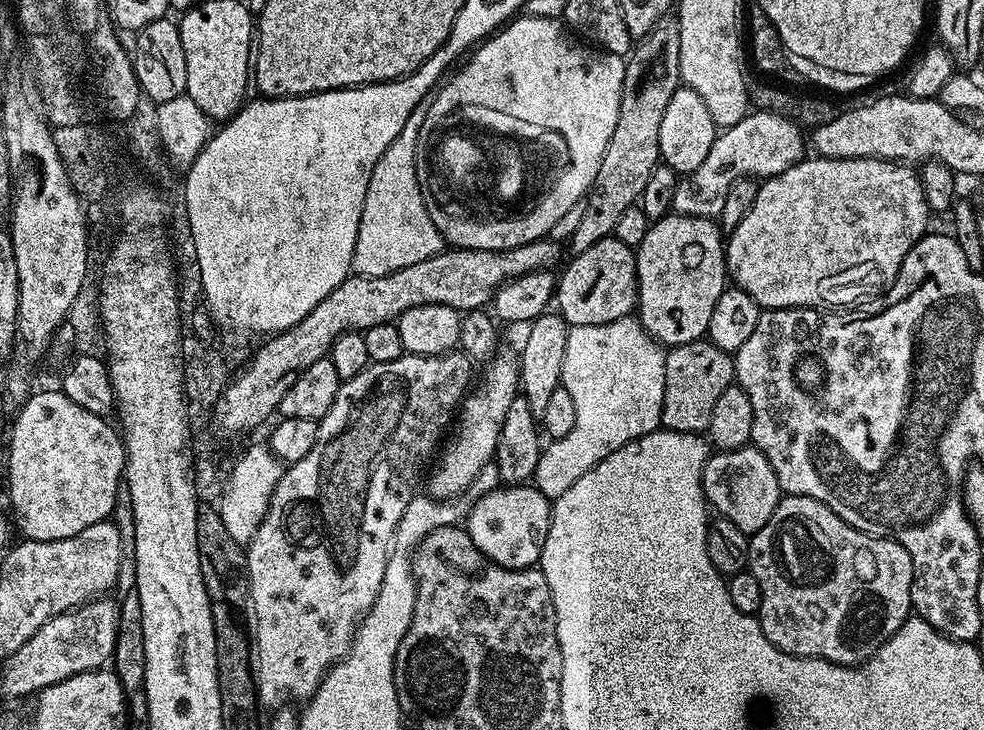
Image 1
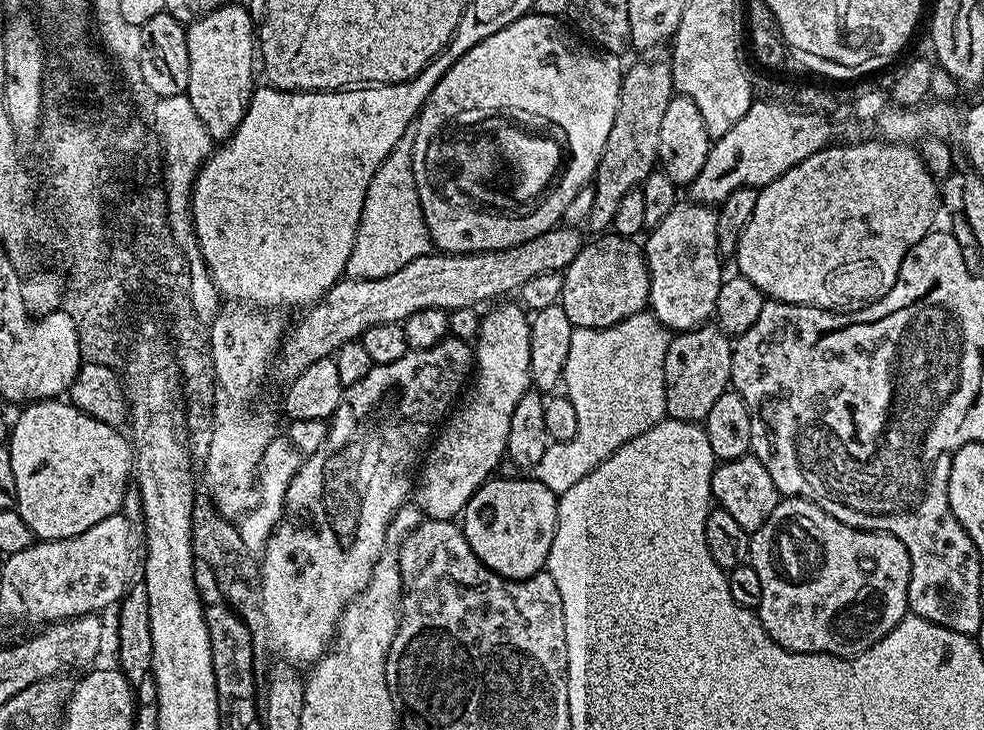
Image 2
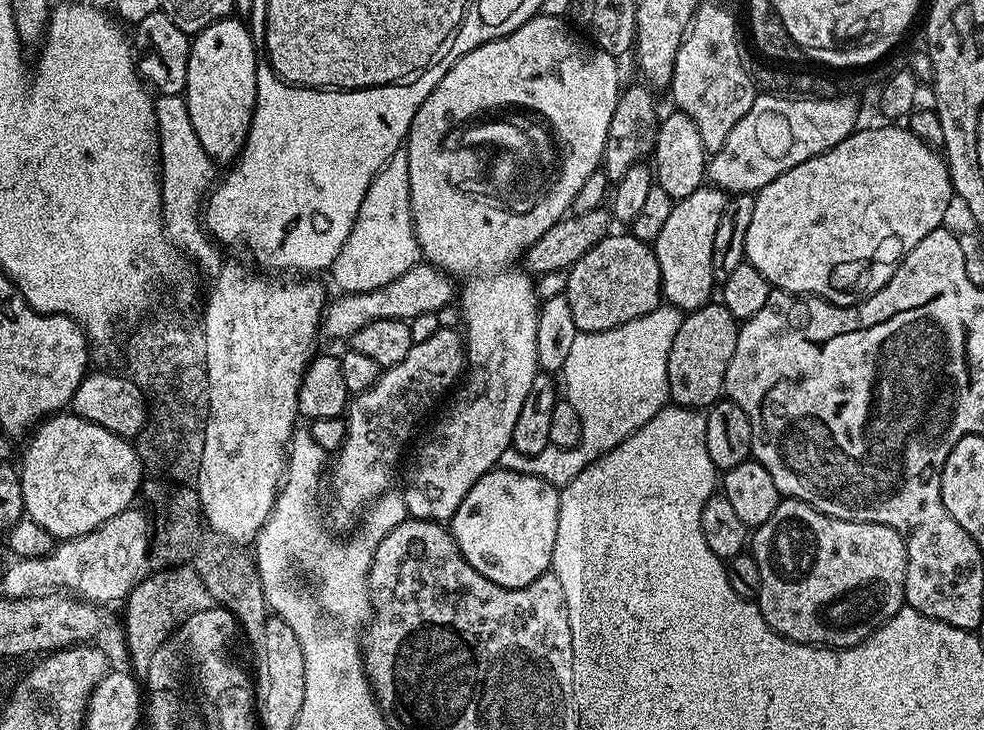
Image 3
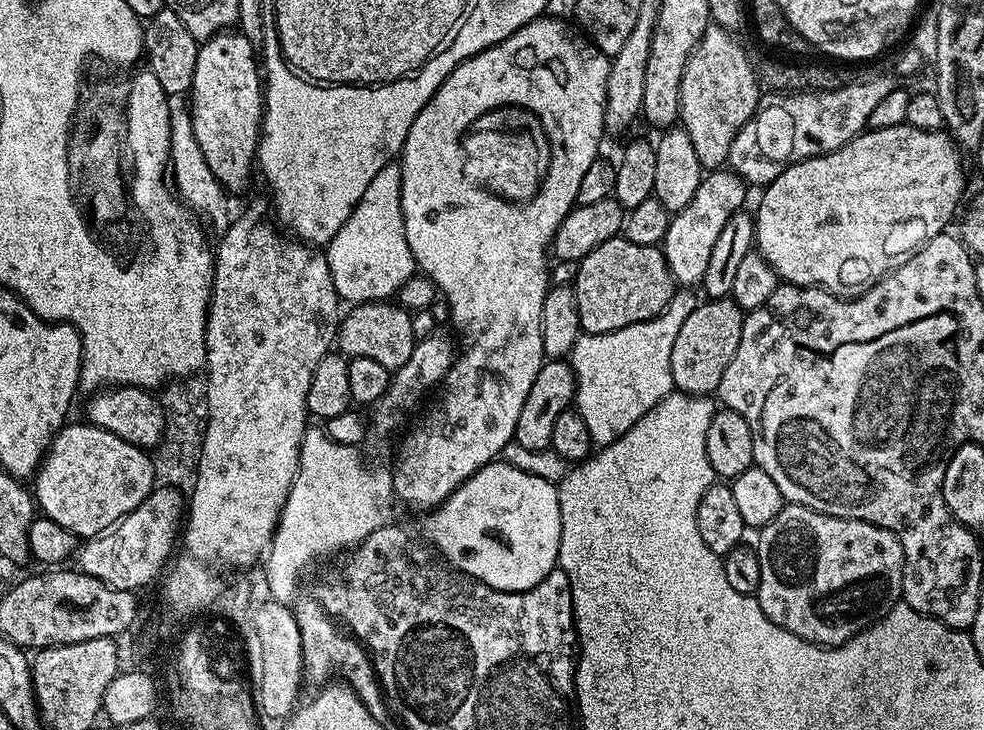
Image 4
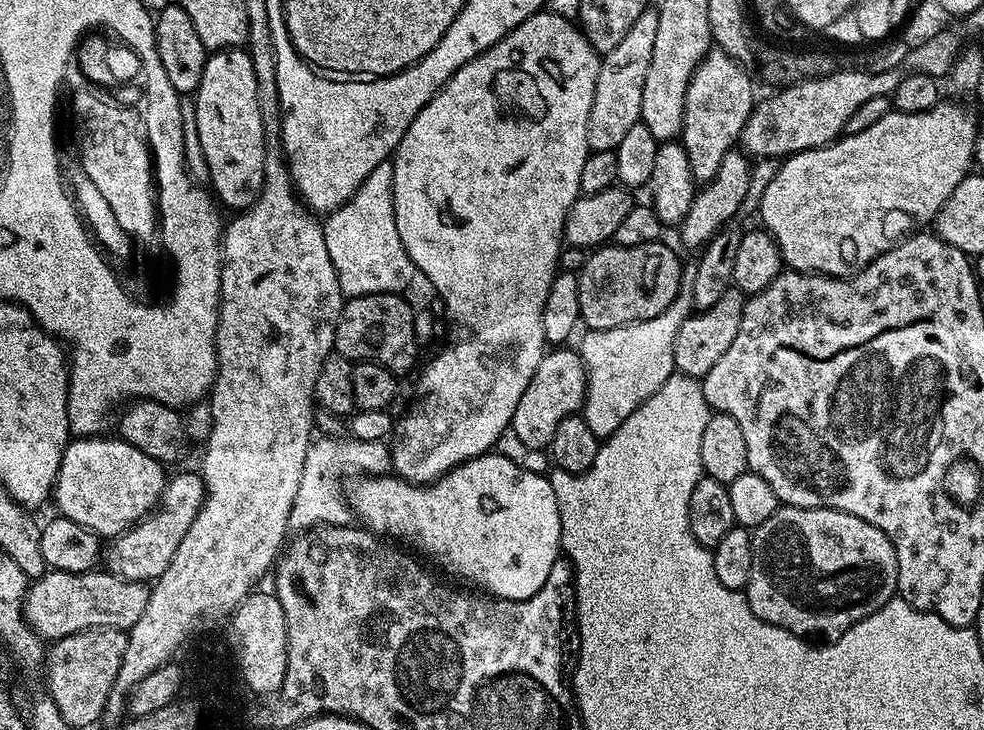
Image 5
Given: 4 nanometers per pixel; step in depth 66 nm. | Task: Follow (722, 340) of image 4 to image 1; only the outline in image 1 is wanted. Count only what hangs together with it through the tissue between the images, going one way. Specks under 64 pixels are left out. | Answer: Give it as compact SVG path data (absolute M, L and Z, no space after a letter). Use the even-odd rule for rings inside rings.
M701 338L669 347L666 352L666 386L660 423L675 432L707 433L710 414L722 390L729 388L736 378L733 353L714 346L711 340Z

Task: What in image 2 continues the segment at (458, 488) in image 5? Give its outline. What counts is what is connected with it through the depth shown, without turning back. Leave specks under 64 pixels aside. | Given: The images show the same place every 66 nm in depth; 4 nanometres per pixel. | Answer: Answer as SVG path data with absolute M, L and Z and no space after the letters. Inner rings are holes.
M490 478L470 498L462 513L464 537L474 554L490 570L507 580L525 580L548 563L556 533L557 493L535 478Z

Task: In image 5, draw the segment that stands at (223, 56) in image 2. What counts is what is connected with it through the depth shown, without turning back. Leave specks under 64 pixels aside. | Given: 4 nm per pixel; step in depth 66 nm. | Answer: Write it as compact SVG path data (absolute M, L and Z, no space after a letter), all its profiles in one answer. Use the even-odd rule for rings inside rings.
M243 47L221 48L209 55L202 70L202 82L194 93L194 103L198 114L198 138L202 142L202 154L206 154L208 180L215 199L225 209L249 208L260 197L264 185L264 123L258 110L258 82L254 82L254 66Z

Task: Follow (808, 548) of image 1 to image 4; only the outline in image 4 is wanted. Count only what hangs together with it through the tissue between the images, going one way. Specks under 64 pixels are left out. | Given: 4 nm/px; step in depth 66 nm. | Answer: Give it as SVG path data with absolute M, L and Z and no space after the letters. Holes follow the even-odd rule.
M785 503L780 513L774 517L764 528L759 529L760 536L754 541L758 566L760 567L760 581L755 590L755 598L760 603L760 608L780 628L785 628L790 634L802 638L811 644L818 644L826 648L836 648L844 644L849 638L867 628L874 620L879 620L898 603L902 596L902 574L904 573L904 555L898 538L890 530L880 528L865 520L847 520L841 516L827 516L825 512L816 512L801 504Z

